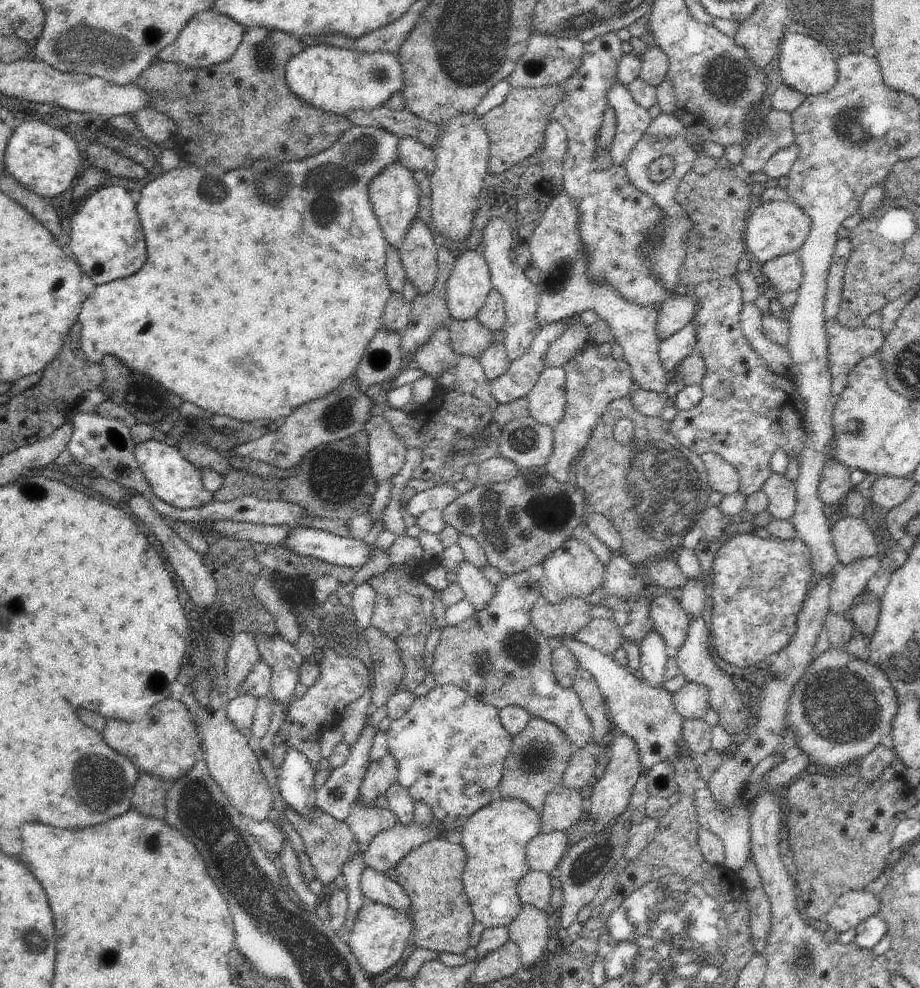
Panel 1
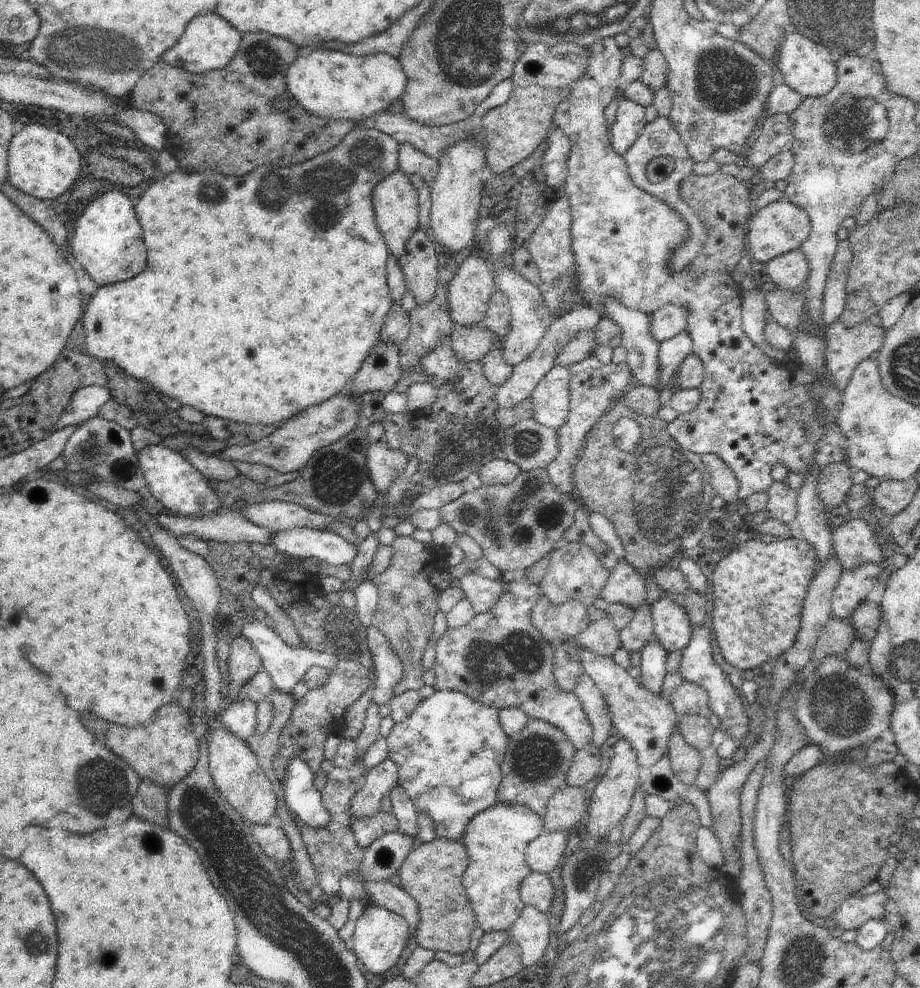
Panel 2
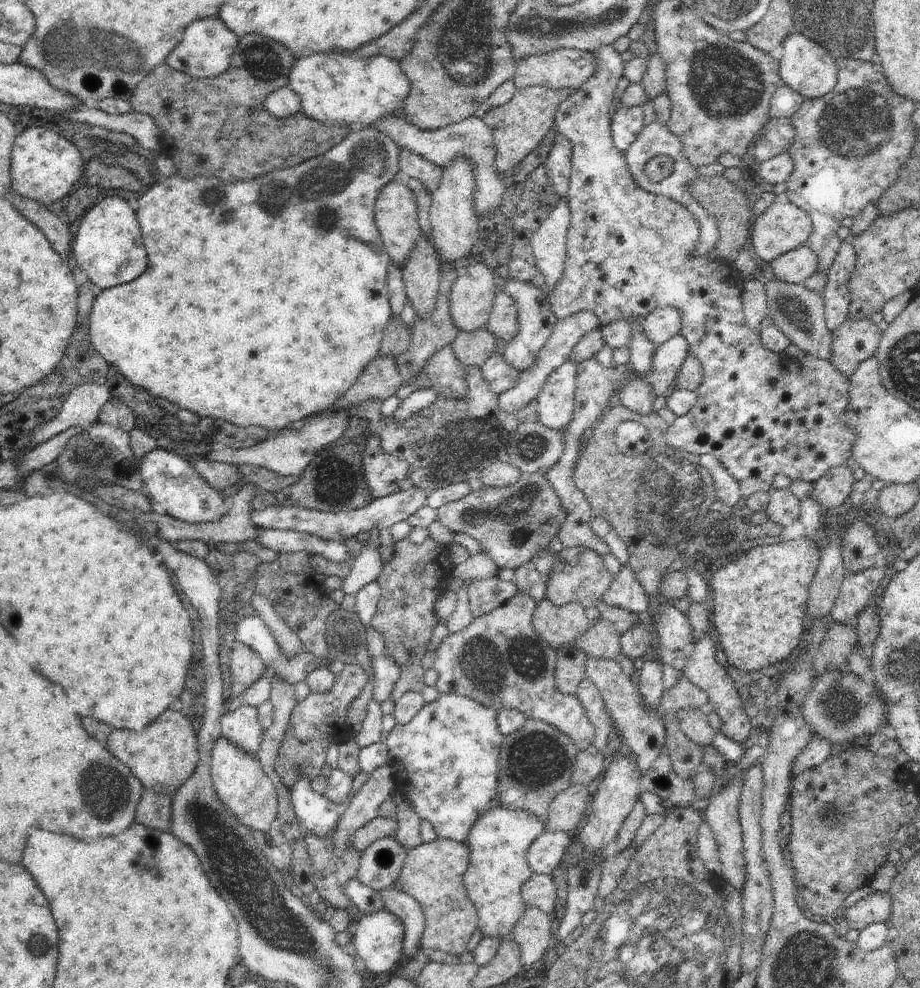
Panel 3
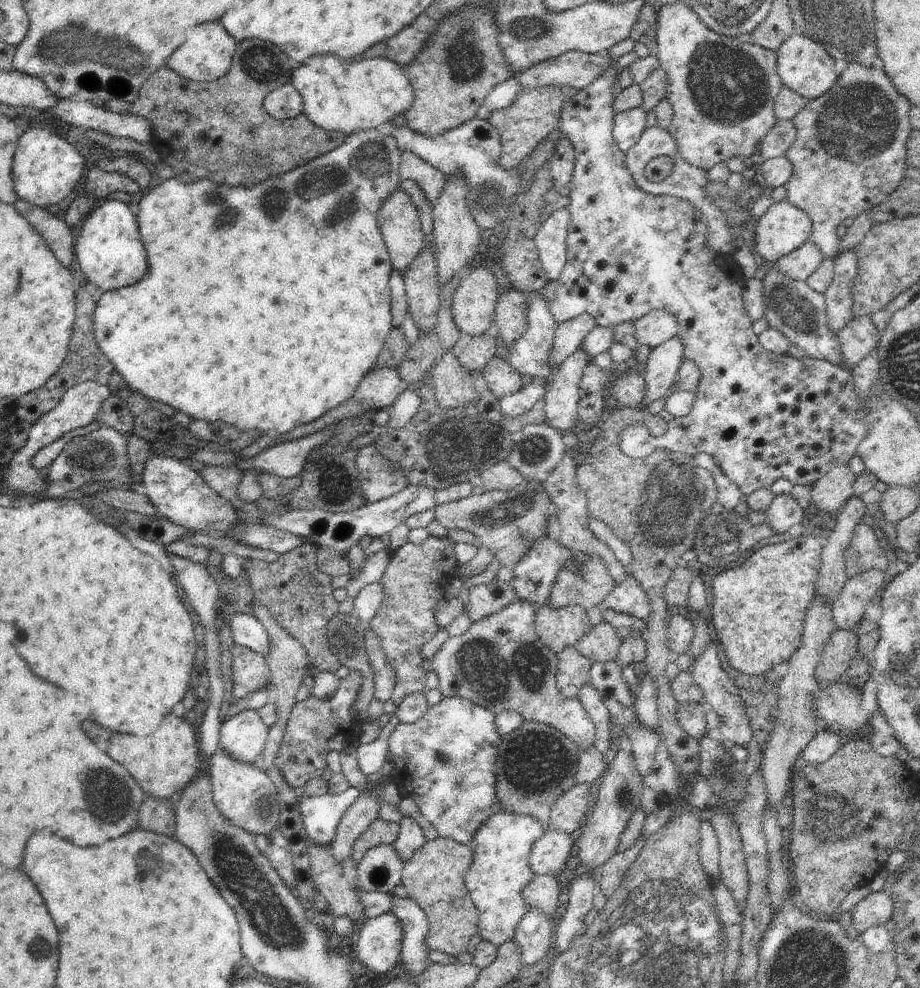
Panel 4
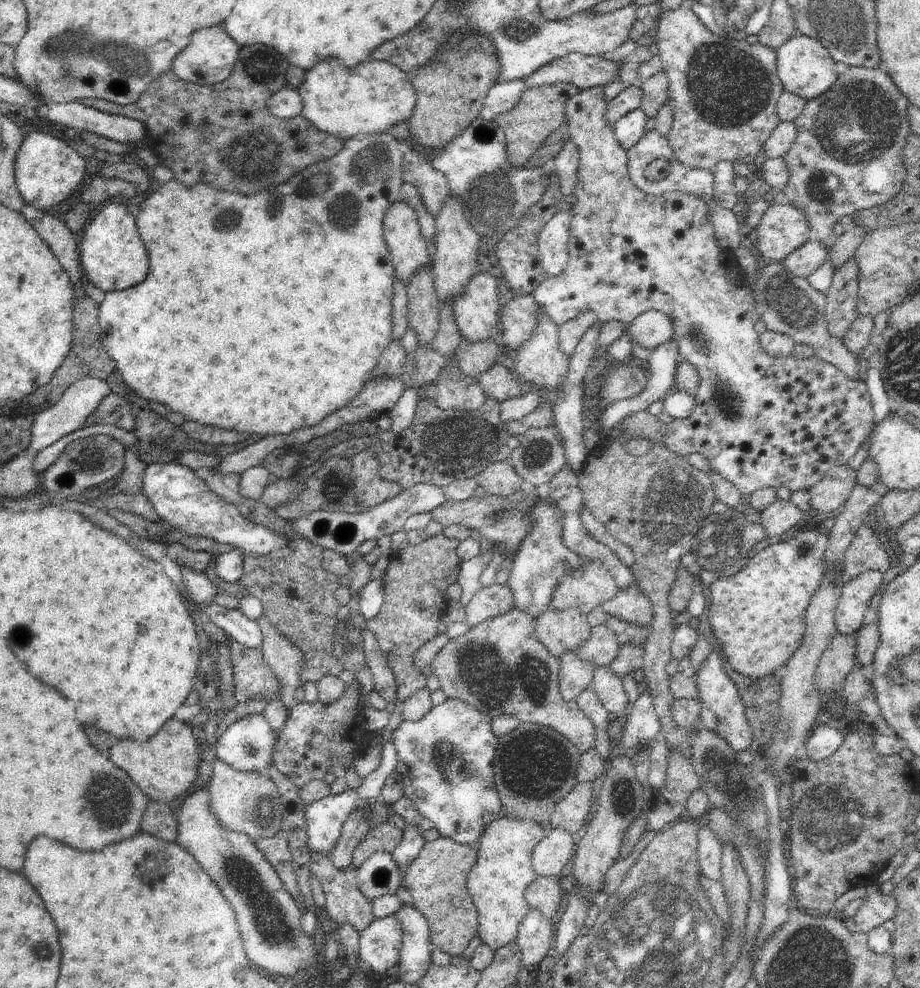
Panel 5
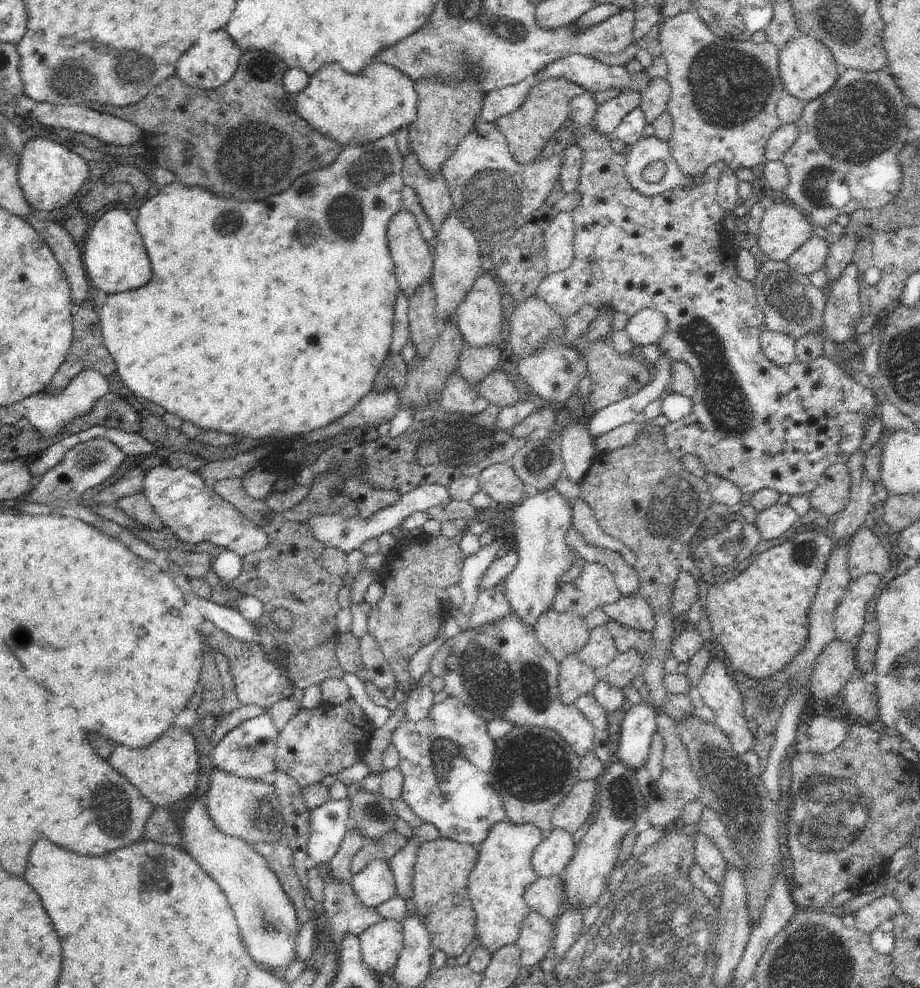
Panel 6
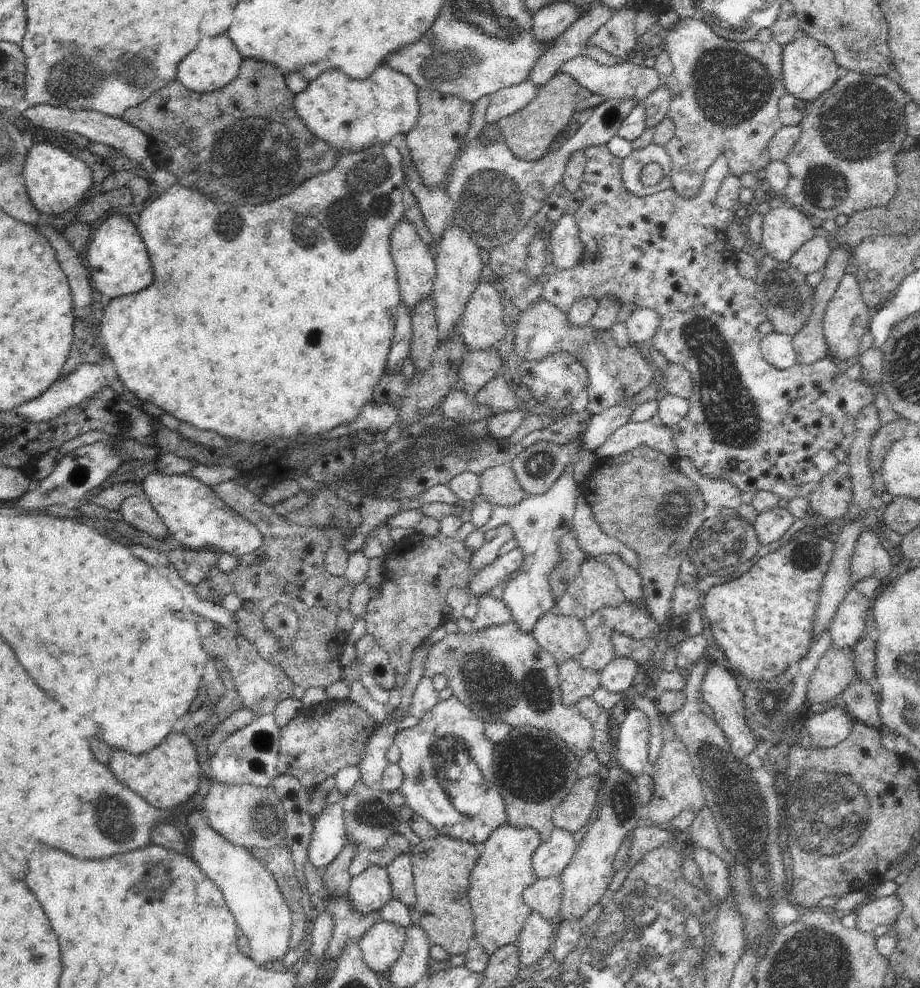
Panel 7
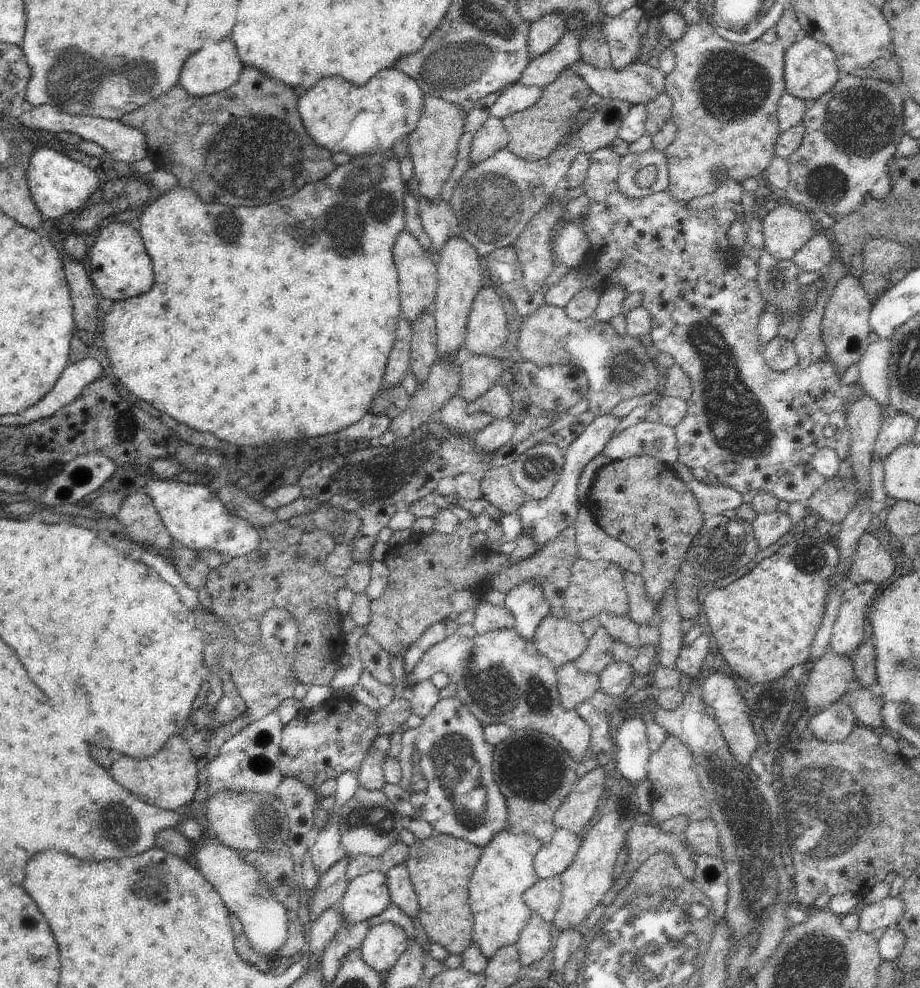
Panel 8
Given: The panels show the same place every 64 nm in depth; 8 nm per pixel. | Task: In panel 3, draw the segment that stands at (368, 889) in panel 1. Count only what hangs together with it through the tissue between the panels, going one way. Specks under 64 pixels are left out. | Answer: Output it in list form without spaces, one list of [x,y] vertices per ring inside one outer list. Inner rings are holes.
[[[394,885],[381,889],[378,895],[384,908],[404,922],[406,933],[403,952],[411,959],[420,949],[420,940],[425,930],[425,917],[420,904]]]

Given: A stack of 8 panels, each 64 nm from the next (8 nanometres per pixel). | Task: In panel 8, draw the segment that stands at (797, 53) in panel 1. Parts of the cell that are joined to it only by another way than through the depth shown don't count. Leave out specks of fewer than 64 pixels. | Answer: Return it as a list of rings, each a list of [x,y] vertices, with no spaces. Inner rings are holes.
[[[801,35],[784,53],[785,92],[802,100],[818,100],[841,78],[836,66],[835,52],[826,43]]]

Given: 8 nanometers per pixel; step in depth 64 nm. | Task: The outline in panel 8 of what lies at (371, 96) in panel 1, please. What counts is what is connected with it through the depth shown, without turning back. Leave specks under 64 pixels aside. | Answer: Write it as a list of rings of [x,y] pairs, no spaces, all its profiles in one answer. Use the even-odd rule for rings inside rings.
[[[392,67],[378,72],[364,86],[352,86],[344,78],[334,78],[334,76],[321,78],[314,88],[301,94],[297,108],[305,129],[318,146],[330,150],[332,154],[345,152],[352,157],[363,154],[372,156],[378,152],[384,154],[386,150],[394,148],[404,137],[416,130],[424,108],[424,97],[418,82]]]

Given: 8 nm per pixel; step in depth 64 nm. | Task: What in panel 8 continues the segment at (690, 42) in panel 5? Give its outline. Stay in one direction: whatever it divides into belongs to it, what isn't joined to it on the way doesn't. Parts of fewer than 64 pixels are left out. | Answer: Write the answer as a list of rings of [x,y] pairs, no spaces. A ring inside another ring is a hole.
[[[703,22],[688,25],[684,36],[670,47],[674,50],[675,67],[666,75],[665,91],[672,99],[670,120],[677,128],[672,144],[666,148],[670,198],[688,203],[712,194],[728,178],[734,178],[738,184],[747,178],[758,179],[775,157],[774,143],[779,137],[777,108],[785,93],[785,45],[778,38],[770,44],[758,39],[737,45],[718,36],[713,25]],[[718,170],[725,174],[714,178]]]

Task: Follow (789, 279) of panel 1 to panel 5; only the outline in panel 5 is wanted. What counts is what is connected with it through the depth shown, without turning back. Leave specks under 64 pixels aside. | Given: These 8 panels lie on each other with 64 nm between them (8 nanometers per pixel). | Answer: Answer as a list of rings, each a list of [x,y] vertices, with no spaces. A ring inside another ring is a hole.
[[[808,240],[783,260],[783,266],[794,277],[807,279],[822,265],[828,253],[822,242]]]

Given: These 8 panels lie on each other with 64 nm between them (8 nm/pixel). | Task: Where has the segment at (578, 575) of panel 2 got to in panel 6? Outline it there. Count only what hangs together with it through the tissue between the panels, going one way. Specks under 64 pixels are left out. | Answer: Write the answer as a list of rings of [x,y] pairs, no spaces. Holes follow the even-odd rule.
[[[586,563],[582,574],[564,584],[554,597],[552,608],[586,618],[594,609],[614,604],[622,598],[614,575],[604,564]]]

